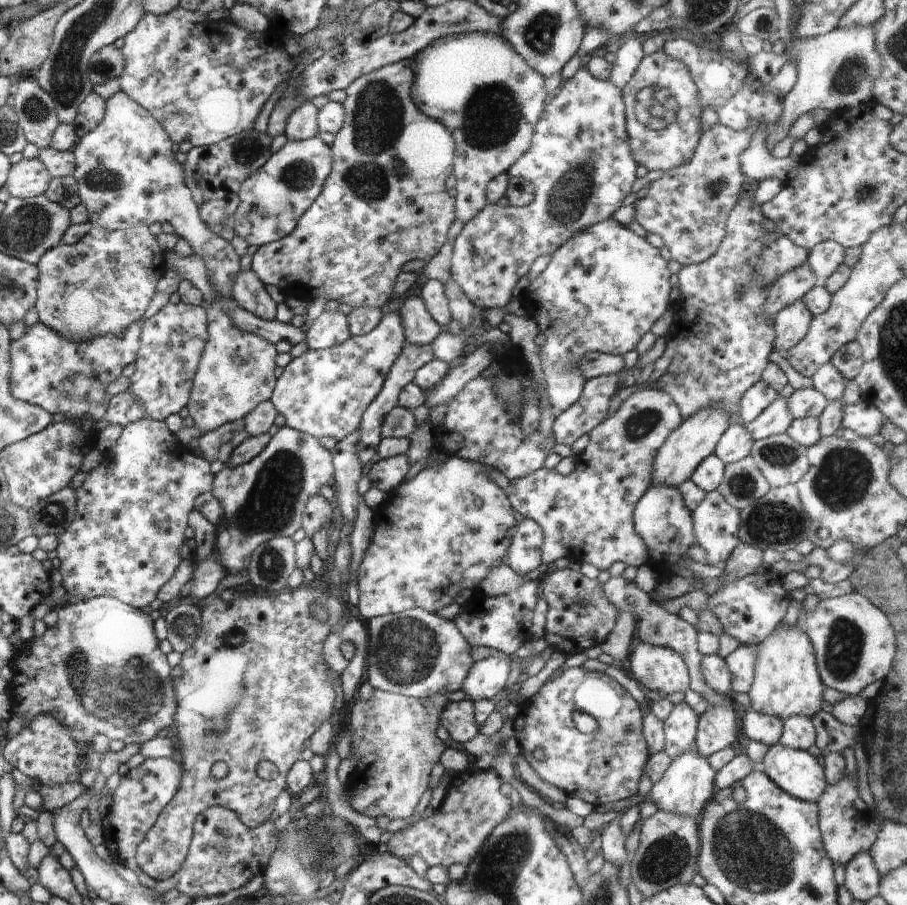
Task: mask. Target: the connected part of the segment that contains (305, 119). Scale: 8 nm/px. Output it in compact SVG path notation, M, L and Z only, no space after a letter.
M306 101L294 109L287 118L285 135L293 141L306 140L318 136L319 124L317 114L319 109L314 103Z

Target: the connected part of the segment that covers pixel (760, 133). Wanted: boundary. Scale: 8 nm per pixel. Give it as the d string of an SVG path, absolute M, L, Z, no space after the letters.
M765 124L760 125L753 134L748 148L742 151L740 170L752 180L764 180L770 177L781 181L793 179L801 170L802 165L794 162L789 156L778 159L770 154L766 140Z

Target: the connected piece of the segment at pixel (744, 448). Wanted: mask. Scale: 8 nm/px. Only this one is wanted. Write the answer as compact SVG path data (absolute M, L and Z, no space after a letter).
M730 424L720 437L714 455L722 462L735 463L751 454L753 438L742 424Z

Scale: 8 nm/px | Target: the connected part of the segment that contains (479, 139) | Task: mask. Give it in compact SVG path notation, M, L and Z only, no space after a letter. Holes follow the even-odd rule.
M476 31L443 38L415 54L414 62L416 74L411 88L413 101L420 112L428 114L430 118L434 116L434 120L442 122L454 136L456 158L453 162L453 174L456 176L455 188L458 191L455 197L455 216L468 222L488 204L485 193L488 182L499 174L507 173L510 166L529 149L535 126L545 113L547 105L545 78L531 69L513 46L498 33ZM434 84L438 84L438 90L444 90L448 96L462 96L454 110L450 106L446 108L434 104Z

